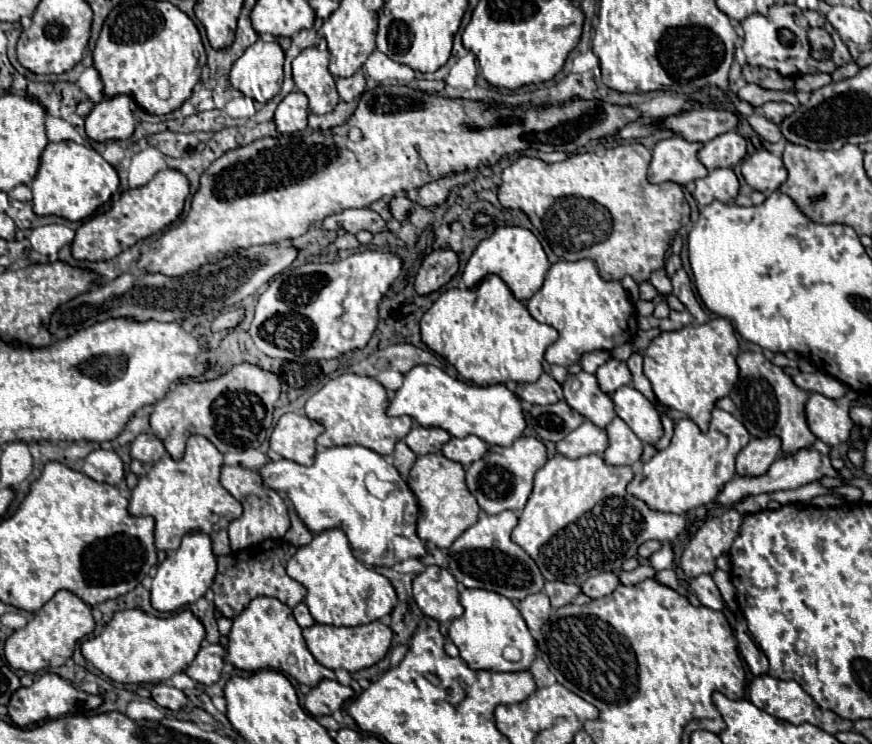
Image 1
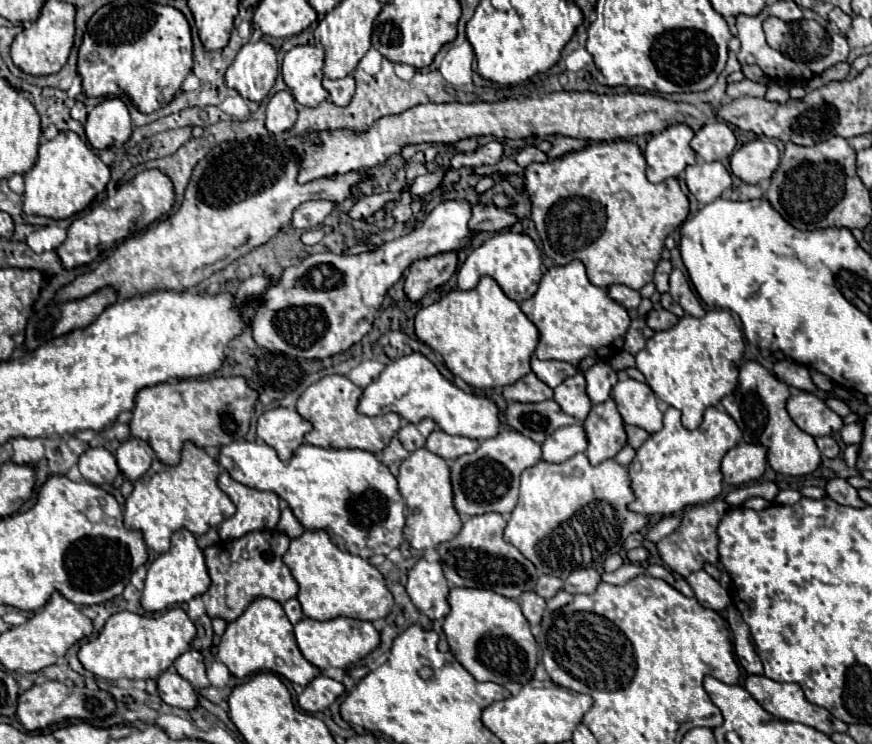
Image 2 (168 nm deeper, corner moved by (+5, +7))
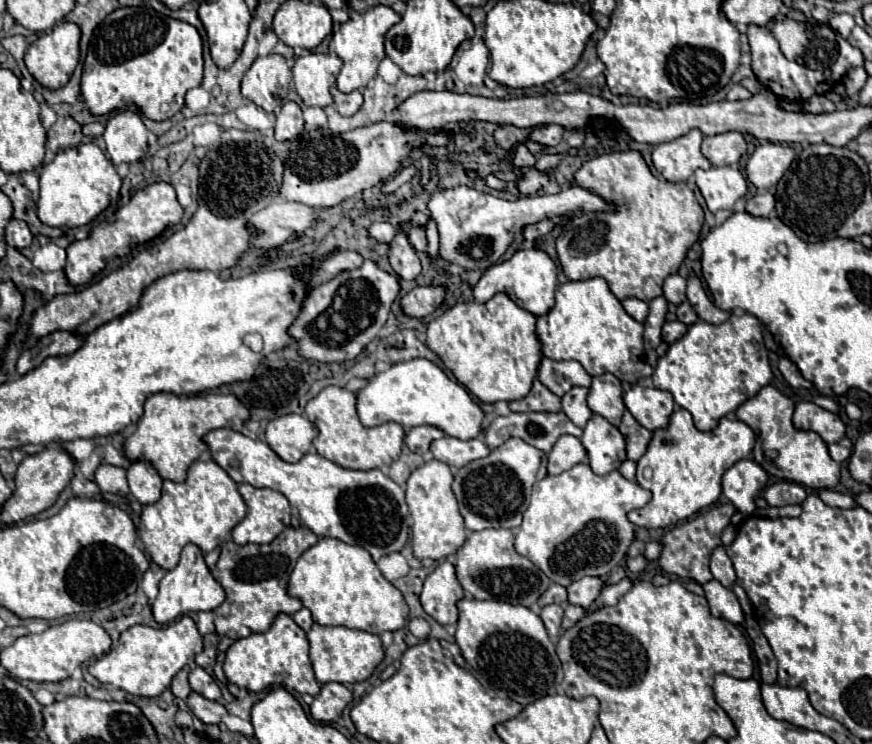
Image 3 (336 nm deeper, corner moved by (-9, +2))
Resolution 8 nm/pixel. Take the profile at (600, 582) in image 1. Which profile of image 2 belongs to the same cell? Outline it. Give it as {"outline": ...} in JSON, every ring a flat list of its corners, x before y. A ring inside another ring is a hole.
{"outline":[[580,569,576,573,570,573,566,579,564,579,564,591,566,593,594,593,596,587,600,583,600,575,596,569]]}

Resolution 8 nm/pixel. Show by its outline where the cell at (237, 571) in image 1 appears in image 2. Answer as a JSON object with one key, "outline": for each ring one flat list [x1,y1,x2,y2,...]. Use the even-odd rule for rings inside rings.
{"outline":[[252,531,240,539,224,541,204,549,206,569,212,579,210,589,202,595,206,613,210,619,224,619,226,623,240,617,248,605,258,597,270,597,278,603,284,603,298,593,298,583,290,575,290,569,284,565,282,555,290,545,290,537,280,531]]}

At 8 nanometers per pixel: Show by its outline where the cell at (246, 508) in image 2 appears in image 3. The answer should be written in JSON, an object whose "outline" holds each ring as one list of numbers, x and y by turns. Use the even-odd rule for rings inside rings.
{"outline":[[238,484,238,492,248,506,248,514,232,530,236,544,266,544,290,526,290,502,284,494,250,484]]}

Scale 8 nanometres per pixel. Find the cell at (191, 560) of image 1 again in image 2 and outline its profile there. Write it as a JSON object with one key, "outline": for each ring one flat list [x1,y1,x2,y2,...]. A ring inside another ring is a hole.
{"outline":[[182,529,176,531,172,535,170,541,170,551,162,553,148,569,146,581,144,581,144,591,142,591,142,607,144,611,152,613,152,611,164,611,174,603,186,603,194,597,200,597,208,591,210,585,210,577,206,571,206,563,204,563,204,555,196,543,196,537]]}

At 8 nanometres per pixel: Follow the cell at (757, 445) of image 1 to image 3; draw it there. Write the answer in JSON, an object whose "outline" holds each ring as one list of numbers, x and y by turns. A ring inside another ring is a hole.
{"outline":[[744,458,726,470,722,478,722,494,738,508,742,514,754,514,754,498,766,486,766,470,754,462,754,458]]}

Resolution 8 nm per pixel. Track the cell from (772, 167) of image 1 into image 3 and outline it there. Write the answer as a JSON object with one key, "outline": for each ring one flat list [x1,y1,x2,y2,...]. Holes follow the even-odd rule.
{"outline":[[760,144,746,164,746,176,758,190,770,190,778,184,782,174,790,168,794,150,784,144]]}

